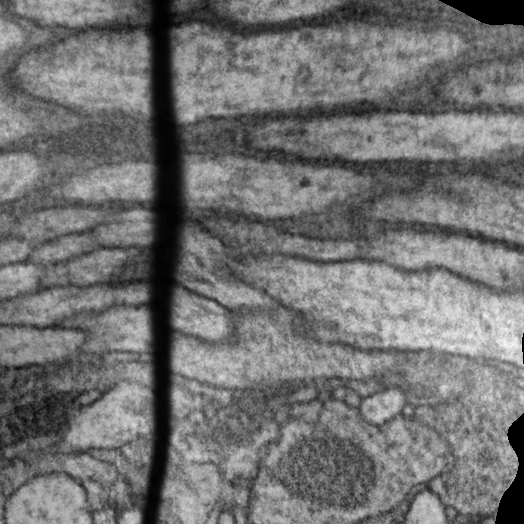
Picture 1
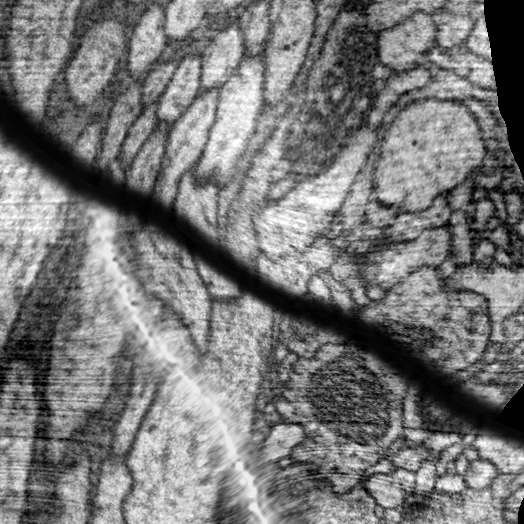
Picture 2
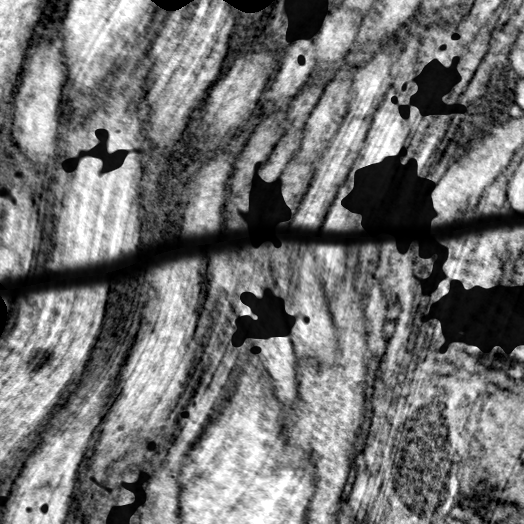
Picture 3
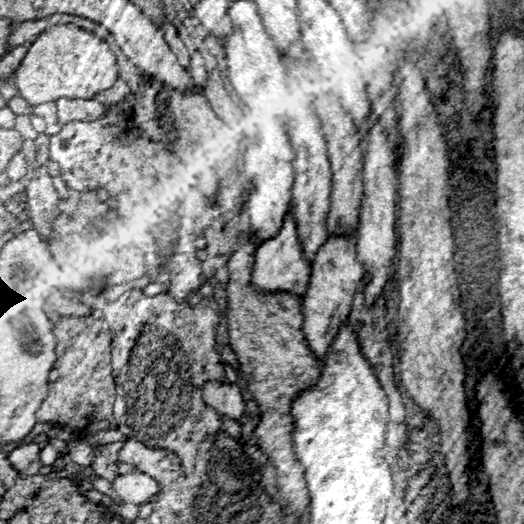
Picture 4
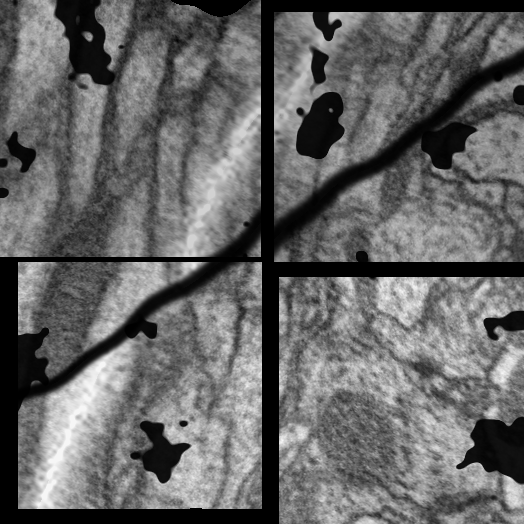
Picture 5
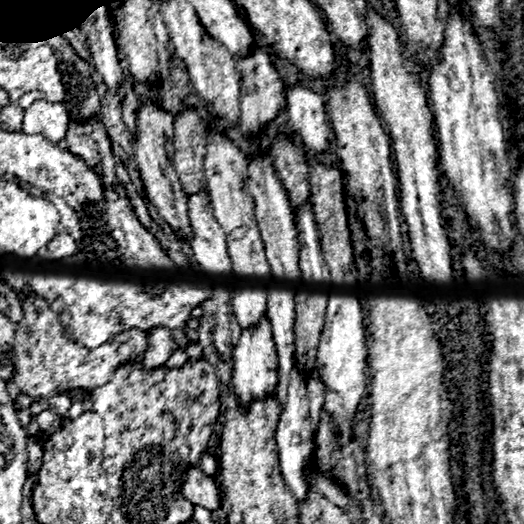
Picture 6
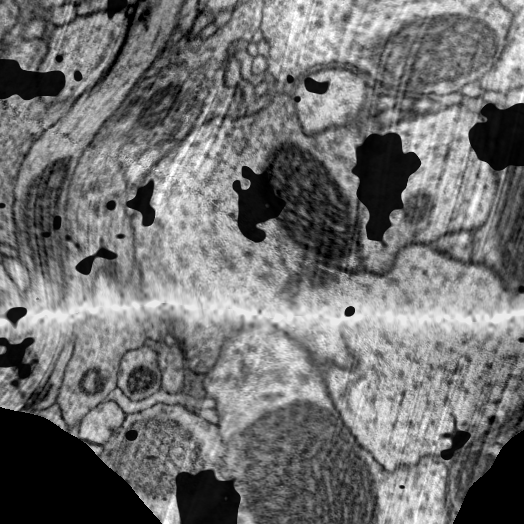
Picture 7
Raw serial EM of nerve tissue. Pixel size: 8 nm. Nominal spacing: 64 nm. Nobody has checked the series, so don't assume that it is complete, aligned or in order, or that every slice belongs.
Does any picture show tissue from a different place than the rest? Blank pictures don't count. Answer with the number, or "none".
7

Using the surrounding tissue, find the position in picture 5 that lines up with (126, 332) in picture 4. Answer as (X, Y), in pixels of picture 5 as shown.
(395, 401)

